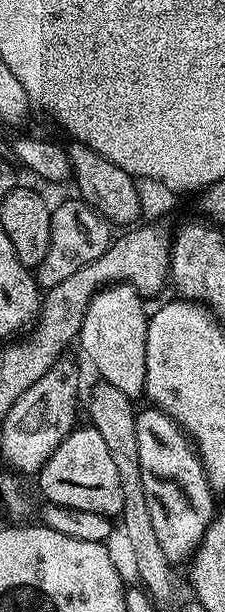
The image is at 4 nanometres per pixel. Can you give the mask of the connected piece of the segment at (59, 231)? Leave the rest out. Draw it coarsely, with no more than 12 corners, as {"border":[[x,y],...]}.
{"border":[[82,199],[51,210],[48,291],[105,255],[113,226]]}

